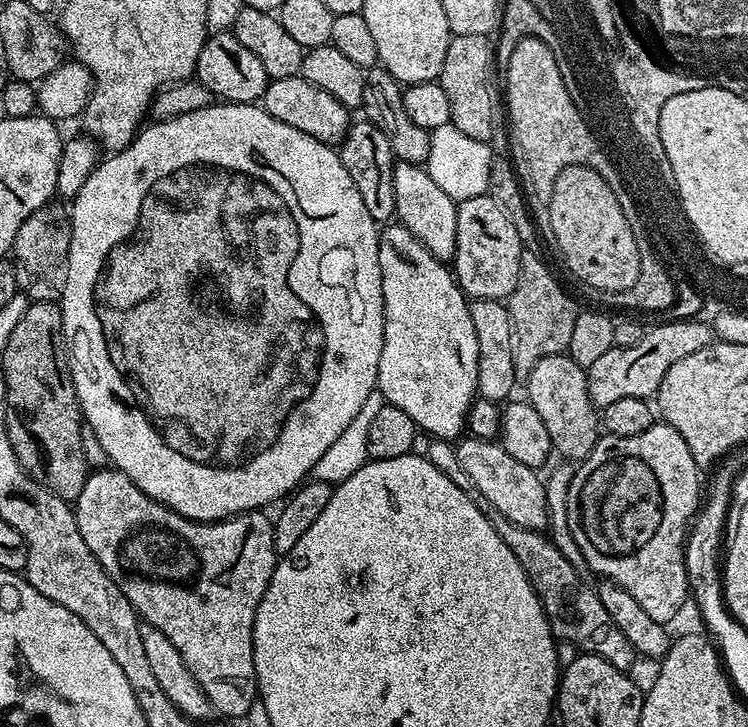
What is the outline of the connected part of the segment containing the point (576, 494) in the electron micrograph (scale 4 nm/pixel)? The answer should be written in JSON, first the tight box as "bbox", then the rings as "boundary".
{"bbox":[568,422,702,624],"boundary":[[[653,422],[650,430],[642,430],[642,434],[630,434],[629,436],[610,436],[601,435],[596,441],[594,450],[584,460],[579,461],[578,467],[573,471],[570,490],[568,491],[568,529],[578,542],[578,550],[582,550],[585,565],[596,572],[601,572],[601,577],[607,578],[618,587],[625,588],[630,592],[631,597],[654,618],[655,622],[666,624],[678,611],[678,606],[690,596],[688,586],[688,572],[684,568],[684,545],[686,537],[690,531],[690,525],[697,515],[698,509],[702,504],[702,484],[700,488],[701,469],[694,462],[690,454],[690,446],[686,446],[686,438],[674,430],[674,426],[663,422]]]}

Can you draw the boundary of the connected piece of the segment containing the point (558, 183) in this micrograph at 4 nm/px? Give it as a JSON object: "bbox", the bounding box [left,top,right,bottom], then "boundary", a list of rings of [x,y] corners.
{"bbox":[546,164,640,294],"boundary":[[[584,164],[562,170],[554,182],[546,217],[552,227],[552,236],[564,255],[565,266],[582,283],[611,294],[630,290],[630,286],[638,282],[640,255],[634,230],[630,230],[630,222],[626,222],[626,214],[622,214],[622,206],[618,206],[618,199],[601,172]]]}

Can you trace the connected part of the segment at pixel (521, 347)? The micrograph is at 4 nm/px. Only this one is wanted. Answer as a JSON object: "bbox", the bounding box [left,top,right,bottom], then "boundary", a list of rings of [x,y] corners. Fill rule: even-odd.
{"bbox":[507,250,578,381],"boundary":[[[528,250],[521,251],[518,286],[507,298],[508,313],[512,323],[512,344],[514,345],[514,374],[517,381],[527,381],[530,370],[542,358],[567,353],[570,338],[574,334],[574,322],[578,307],[568,297],[568,292],[556,281],[556,276],[544,265],[540,256]]]}

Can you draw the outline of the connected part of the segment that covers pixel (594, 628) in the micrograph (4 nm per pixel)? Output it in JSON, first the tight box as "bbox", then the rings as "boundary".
{"bbox":[426,438,637,672],"boundary":[[[432,438],[429,442],[426,459],[435,468],[442,470],[442,474],[446,474],[446,478],[450,478],[450,482],[454,482],[454,486],[458,486],[458,490],[462,490],[462,494],[466,494],[466,498],[470,498],[470,502],[474,502],[474,506],[478,506],[478,510],[482,510],[482,514],[486,514],[486,522],[490,522],[490,526],[494,526],[494,530],[498,530],[498,538],[502,538],[502,542],[506,542],[506,546],[510,546],[514,558],[518,558],[518,566],[522,566],[522,570],[526,570],[528,581],[532,583],[542,602],[542,610],[550,622],[550,630],[557,641],[565,640],[575,644],[581,653],[593,652],[596,656],[606,658],[606,662],[610,662],[610,666],[618,666],[618,670],[628,672],[637,660],[636,648],[630,644],[630,639],[622,634],[622,630],[618,628],[614,619],[610,618],[606,607],[602,606],[597,589],[592,584],[588,585],[580,577],[581,573],[568,561],[566,554],[562,554],[562,550],[558,550],[556,543],[544,532],[514,526],[514,522],[510,522],[510,518],[506,518],[502,514],[502,510],[495,508],[478,490],[478,486],[474,486],[474,482],[468,477],[466,470],[462,470],[462,465],[458,463],[455,443]]]}

